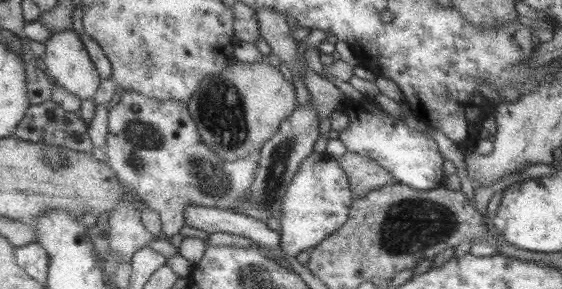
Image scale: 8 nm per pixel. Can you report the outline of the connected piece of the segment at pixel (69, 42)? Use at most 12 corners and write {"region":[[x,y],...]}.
{"region":[[73,29],[43,45],[47,75],[80,100],[100,77]]}

